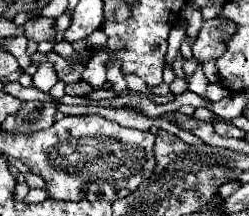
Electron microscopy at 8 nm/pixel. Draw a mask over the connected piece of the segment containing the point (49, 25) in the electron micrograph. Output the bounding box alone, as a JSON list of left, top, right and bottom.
[25,17,55,43]

